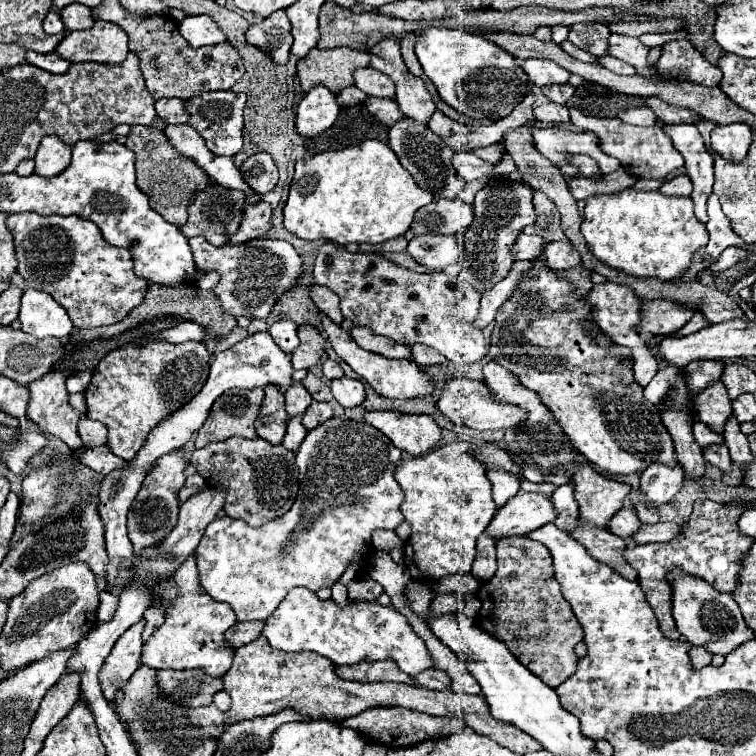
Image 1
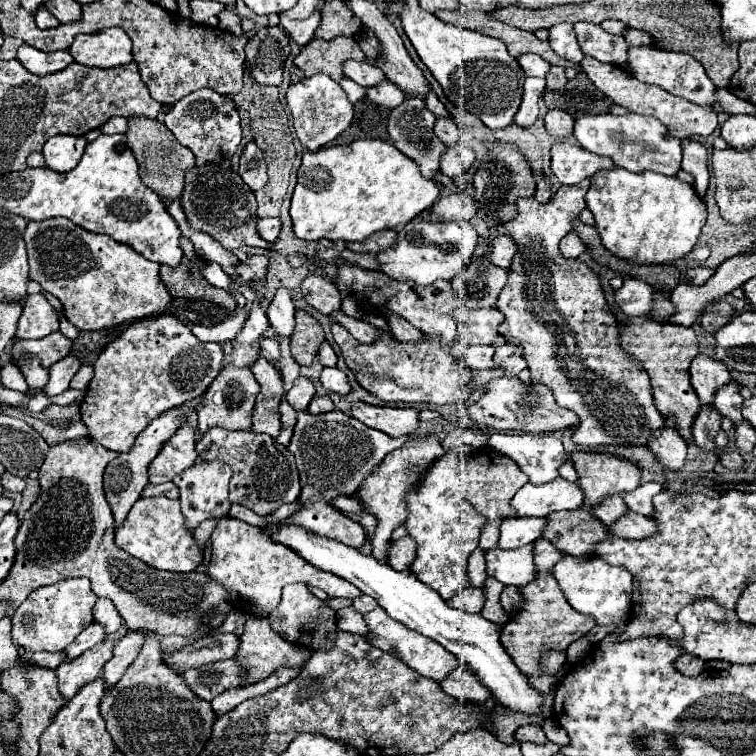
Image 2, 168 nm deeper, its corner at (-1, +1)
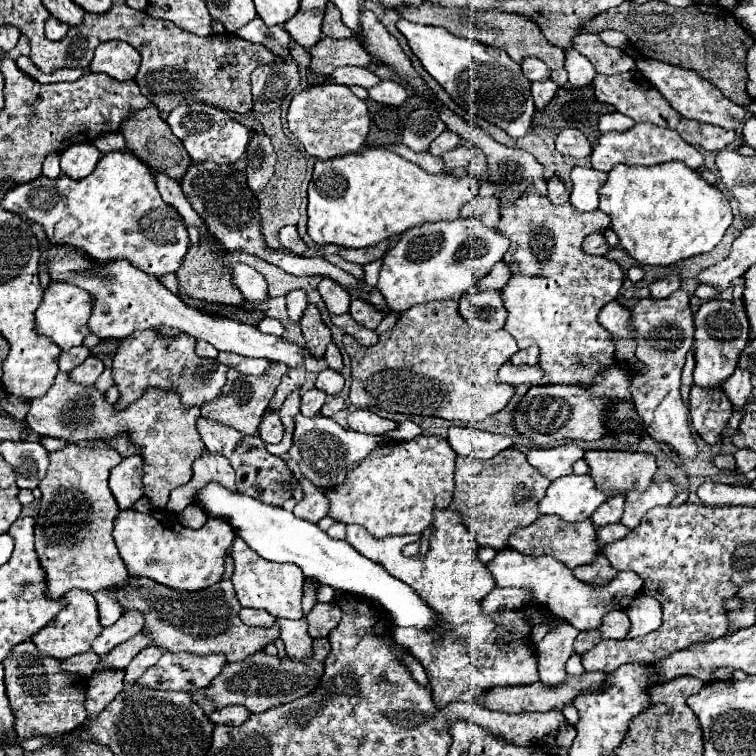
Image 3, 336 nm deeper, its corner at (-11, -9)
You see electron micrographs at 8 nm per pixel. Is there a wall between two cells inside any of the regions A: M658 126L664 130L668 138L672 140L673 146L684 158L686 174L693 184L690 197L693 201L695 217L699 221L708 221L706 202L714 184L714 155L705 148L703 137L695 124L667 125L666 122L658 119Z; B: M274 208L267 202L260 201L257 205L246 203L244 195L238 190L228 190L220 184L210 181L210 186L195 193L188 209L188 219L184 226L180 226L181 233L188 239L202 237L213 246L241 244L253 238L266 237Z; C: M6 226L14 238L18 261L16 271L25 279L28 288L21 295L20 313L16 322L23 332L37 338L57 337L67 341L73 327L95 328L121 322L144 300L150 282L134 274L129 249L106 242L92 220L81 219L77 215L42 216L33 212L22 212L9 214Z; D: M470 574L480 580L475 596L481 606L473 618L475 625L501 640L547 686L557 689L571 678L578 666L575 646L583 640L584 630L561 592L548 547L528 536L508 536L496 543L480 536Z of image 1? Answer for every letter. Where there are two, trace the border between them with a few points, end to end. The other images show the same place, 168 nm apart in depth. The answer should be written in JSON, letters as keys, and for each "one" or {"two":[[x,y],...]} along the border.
{"A":"one","B":{"two":[[246,203],[240,217],[240,222],[236,230],[228,238],[228,242]]},"C":{"two":[[28,288],[33,287],[46,291],[65,310],[73,326]]},"D":{"two":[[496,543],[495,558],[497,567],[490,579],[480,581]]}}

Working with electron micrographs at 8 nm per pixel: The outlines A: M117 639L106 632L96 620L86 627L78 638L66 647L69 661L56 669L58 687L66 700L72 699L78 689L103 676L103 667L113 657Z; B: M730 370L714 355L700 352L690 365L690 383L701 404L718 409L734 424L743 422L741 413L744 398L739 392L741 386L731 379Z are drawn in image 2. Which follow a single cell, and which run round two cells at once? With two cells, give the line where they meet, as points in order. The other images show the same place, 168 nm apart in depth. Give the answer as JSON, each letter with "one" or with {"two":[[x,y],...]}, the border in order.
{"A":{"two":[[111,636],[106,637],[69,660]]},"B":{"two":[[731,380],[714,394],[711,406]]}}

